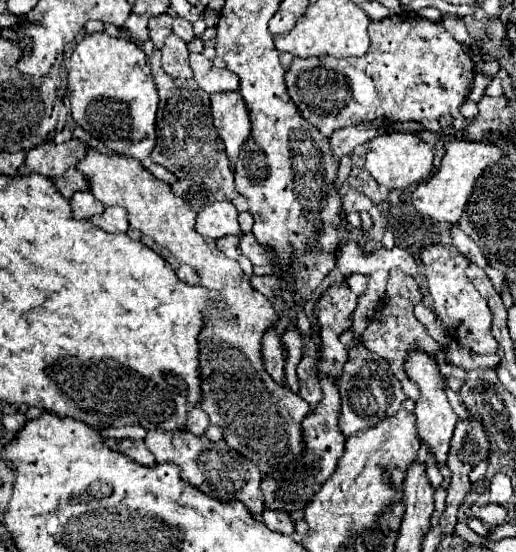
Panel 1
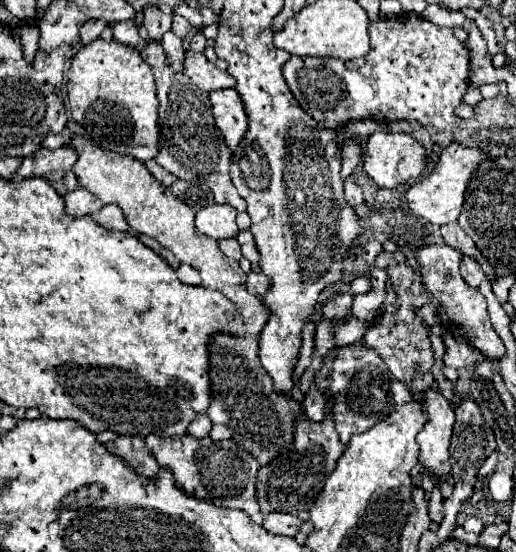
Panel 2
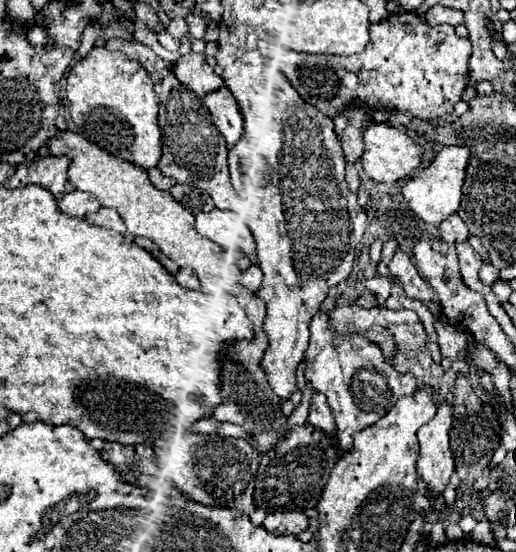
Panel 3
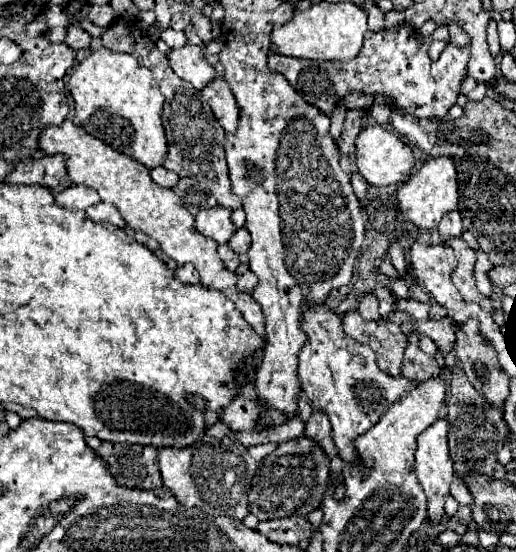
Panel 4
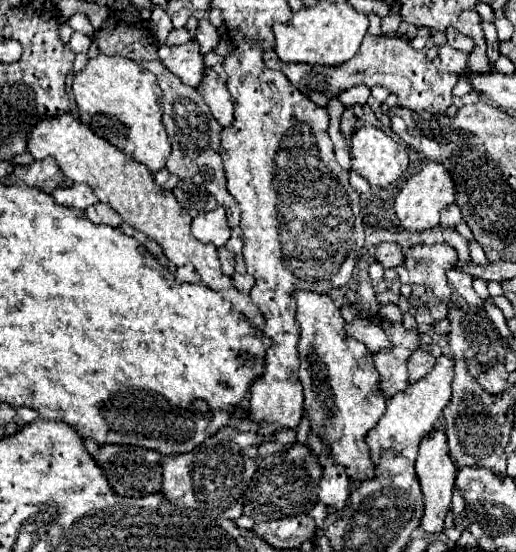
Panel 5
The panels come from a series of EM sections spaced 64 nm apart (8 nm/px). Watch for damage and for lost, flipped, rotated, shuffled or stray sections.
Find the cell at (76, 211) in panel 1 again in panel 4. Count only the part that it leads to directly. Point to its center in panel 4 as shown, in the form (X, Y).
(77, 198)

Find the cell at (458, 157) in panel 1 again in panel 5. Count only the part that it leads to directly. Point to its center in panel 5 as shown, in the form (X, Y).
(418, 205)

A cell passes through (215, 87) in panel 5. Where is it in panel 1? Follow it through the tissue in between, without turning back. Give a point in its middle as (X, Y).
(231, 117)

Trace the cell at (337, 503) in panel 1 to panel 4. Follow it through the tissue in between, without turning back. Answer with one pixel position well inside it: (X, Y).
(384, 507)

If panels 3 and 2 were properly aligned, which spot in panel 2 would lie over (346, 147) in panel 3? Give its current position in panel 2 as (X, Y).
(345, 151)

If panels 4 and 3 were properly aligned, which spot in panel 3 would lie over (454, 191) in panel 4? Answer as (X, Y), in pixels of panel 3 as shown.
(455, 187)

